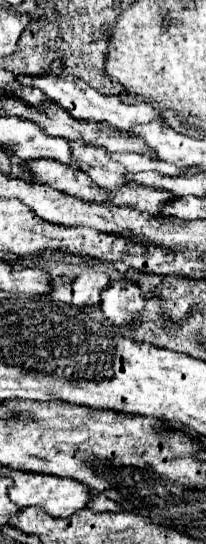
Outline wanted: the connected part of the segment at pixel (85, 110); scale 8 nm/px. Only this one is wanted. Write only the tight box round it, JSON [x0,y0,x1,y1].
[19,76,165,132]

